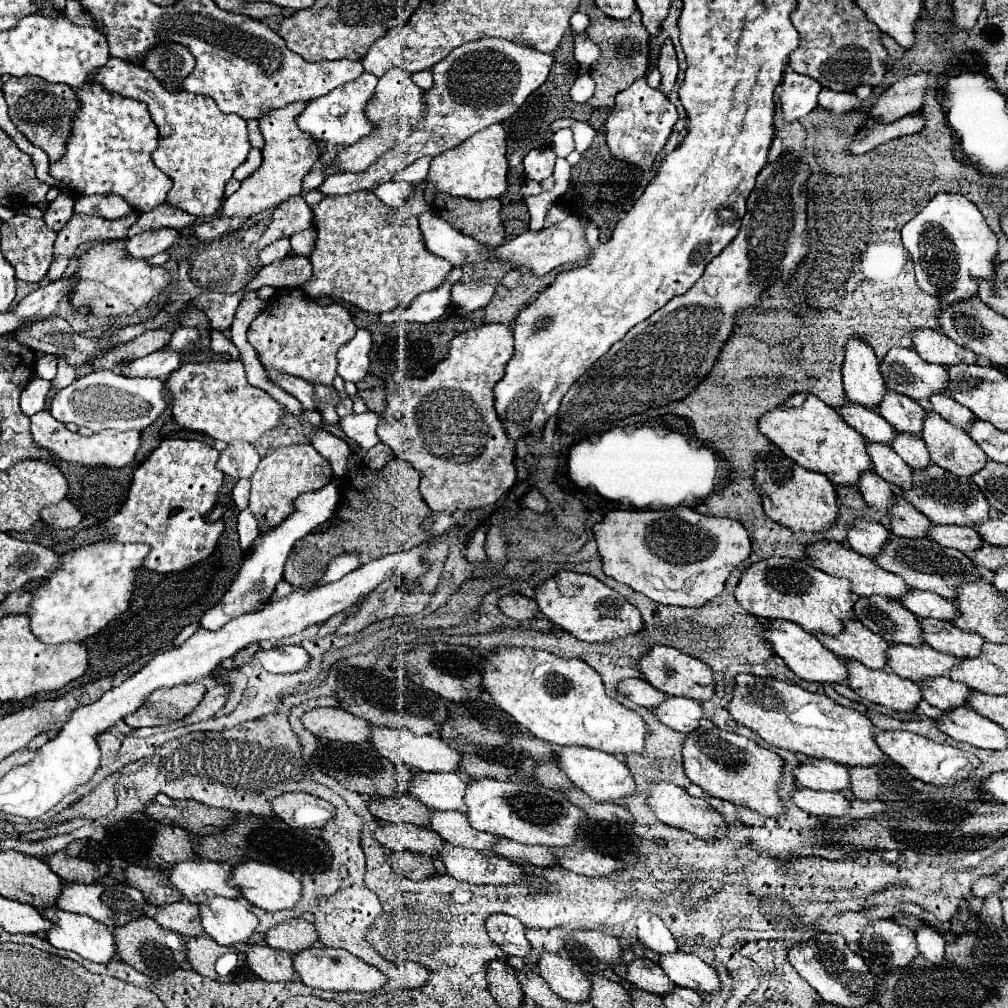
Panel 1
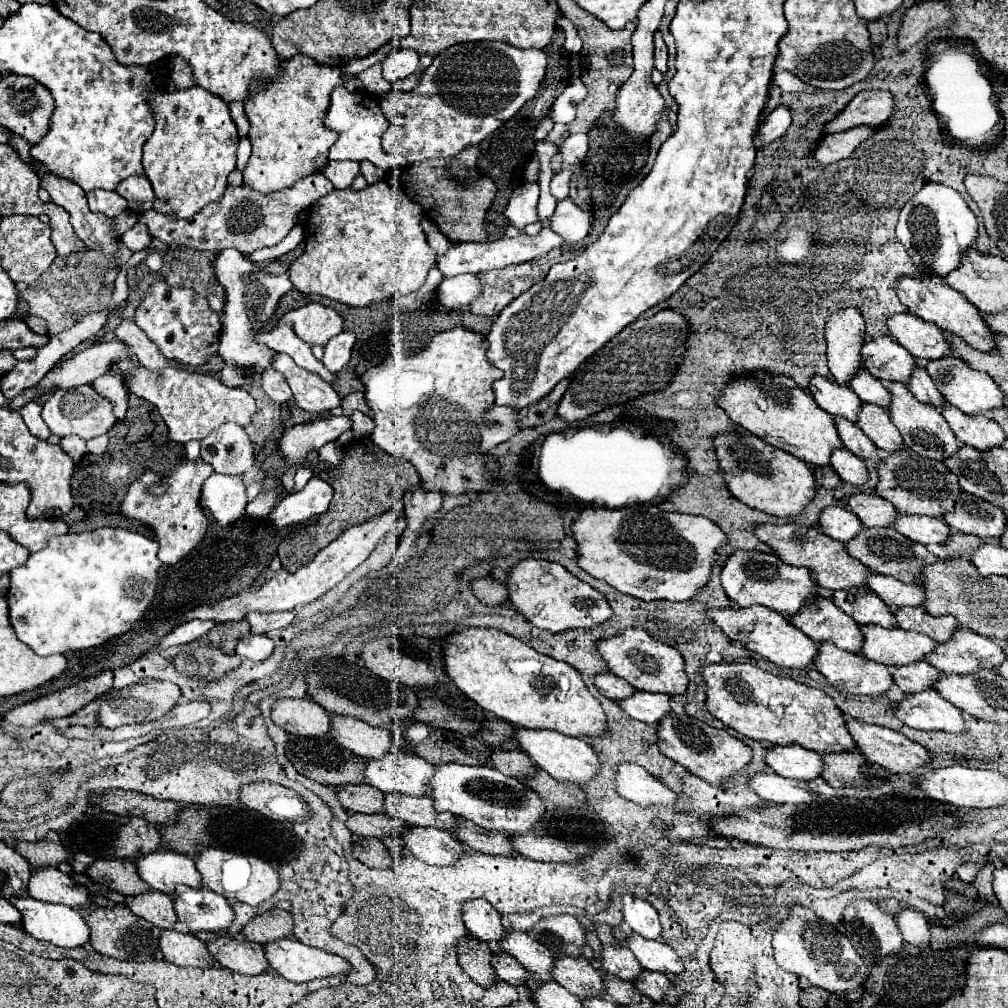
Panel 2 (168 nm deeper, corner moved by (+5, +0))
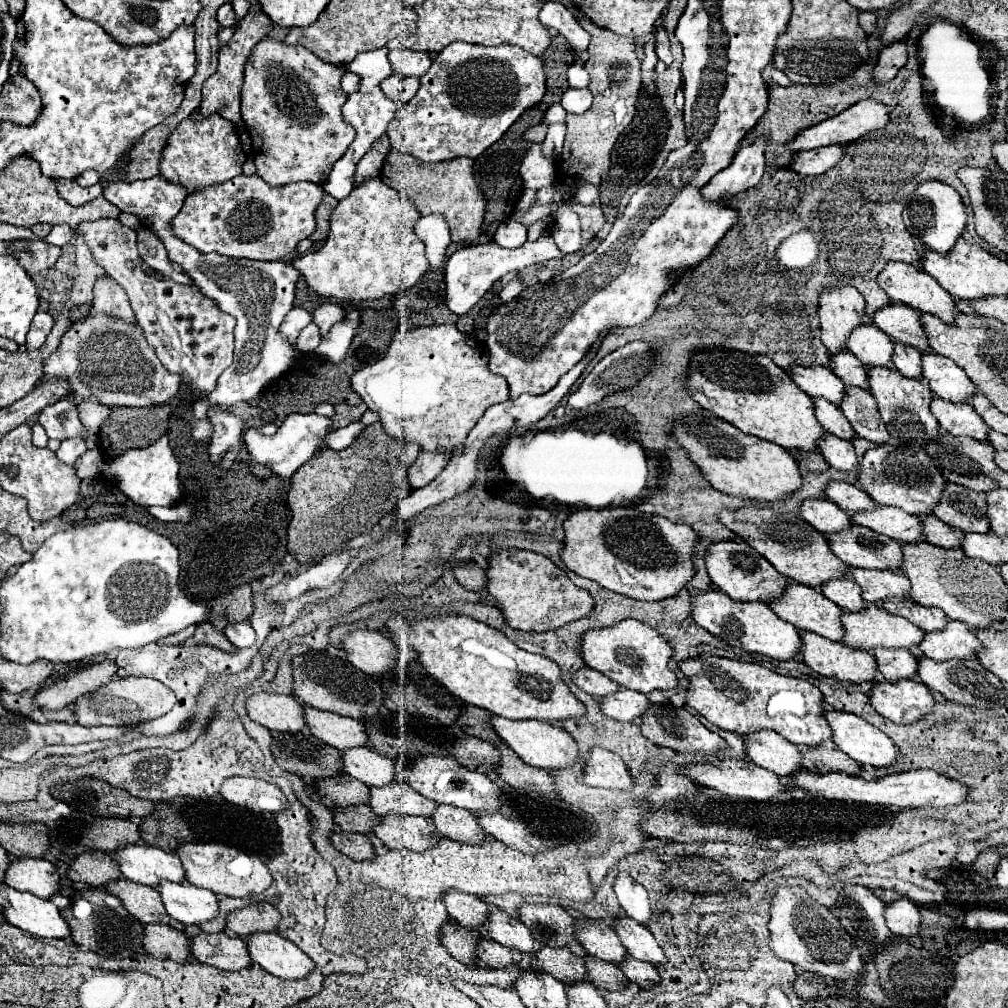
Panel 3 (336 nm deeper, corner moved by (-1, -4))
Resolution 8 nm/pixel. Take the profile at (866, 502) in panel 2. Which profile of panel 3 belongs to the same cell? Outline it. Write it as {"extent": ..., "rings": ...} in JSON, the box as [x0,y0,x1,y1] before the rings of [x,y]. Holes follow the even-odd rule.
{"extent":[826,483,878,515],"rings":[[[830,483],[826,489],[826,497],[834,501],[838,507],[842,507],[848,515],[862,513],[862,511],[874,511],[878,505],[868,497],[866,491],[848,485],[848,483]]]}

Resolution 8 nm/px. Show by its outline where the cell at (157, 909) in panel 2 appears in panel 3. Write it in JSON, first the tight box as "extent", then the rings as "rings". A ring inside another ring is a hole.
{"extent":[106,877,168,923],"rings":[[[120,877],[118,881],[110,881],[106,891],[120,897],[126,911],[132,913],[140,923],[168,923],[168,913],[162,905],[162,897],[154,887],[138,885]]]}

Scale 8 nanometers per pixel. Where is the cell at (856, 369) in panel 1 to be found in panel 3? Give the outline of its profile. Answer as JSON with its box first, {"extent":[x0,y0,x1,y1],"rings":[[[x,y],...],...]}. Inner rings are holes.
{"extent":[818,287,864,355],"rings":[[[854,287],[826,289],[818,305],[822,343],[836,355],[846,349],[852,331],[864,323],[864,297]]]}

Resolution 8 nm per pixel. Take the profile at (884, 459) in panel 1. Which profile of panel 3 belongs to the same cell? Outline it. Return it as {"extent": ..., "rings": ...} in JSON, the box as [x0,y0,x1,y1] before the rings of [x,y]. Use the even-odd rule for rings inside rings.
{"extent":[814,399,856,441],"rings":[[[814,399],[814,403],[816,403],[816,419],[828,433],[832,433],[840,439],[846,439],[846,441],[854,439],[856,431],[852,429],[850,421],[844,417],[840,407],[830,405],[828,401],[822,401],[822,399]]]}

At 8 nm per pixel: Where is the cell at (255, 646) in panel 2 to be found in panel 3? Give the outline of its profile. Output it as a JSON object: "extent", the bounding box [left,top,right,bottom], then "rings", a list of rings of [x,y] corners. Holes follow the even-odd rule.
{"extent":[226,623,256,649],"rings":[[[238,623],[238,625],[226,627],[226,637],[238,649],[246,649],[246,647],[256,645],[256,631],[250,627],[250,623]]]}

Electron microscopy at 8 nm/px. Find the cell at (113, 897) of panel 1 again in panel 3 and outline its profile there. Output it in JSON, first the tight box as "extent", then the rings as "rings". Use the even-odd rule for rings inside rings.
{"extent":[6,857,62,899],"rings":[[[30,857],[12,861],[12,869],[6,873],[6,885],[10,885],[12,889],[18,889],[18,891],[28,891],[40,899],[50,899],[50,897],[58,895],[62,889],[58,867],[46,859],[30,859]]]}

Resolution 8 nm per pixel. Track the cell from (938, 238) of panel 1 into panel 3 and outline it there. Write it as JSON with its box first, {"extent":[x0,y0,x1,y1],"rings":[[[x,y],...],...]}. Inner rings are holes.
{"extent":[904,181,966,257],"rings":[[[926,181],[918,185],[918,189],[912,193],[912,199],[906,203],[904,223],[912,237],[918,237],[920,243],[946,257],[966,229],[966,207],[958,191],[950,185],[940,181]]]}

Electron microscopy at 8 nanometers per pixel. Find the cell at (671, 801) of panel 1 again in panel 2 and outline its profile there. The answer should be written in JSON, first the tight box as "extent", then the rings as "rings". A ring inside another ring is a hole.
{"extent":[614,763,676,807],"rings":[[[620,763],[616,767],[614,789],[620,797],[634,801],[642,807],[656,803],[660,805],[676,803],[676,793],[670,791],[666,785],[662,785],[656,777],[652,777],[636,763]]]}

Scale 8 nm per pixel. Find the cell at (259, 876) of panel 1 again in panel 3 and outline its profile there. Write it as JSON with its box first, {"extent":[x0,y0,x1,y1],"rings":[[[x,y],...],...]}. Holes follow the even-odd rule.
{"extent":[178,843,272,897],"rings":[[[186,843],[178,849],[178,857],[186,869],[186,881],[196,887],[210,889],[216,895],[254,897],[272,885],[272,875],[260,857],[236,851],[222,843]]]}

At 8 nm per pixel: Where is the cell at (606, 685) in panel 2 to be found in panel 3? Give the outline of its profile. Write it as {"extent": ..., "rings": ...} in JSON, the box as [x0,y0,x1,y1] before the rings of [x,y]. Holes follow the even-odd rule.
{"extent":[572,669,620,697],"rings":[[[580,669],[578,673],[572,675],[572,681],[586,693],[590,693],[592,697],[606,697],[610,693],[620,691],[620,685],[606,679],[604,673],[598,673],[594,669]]]}

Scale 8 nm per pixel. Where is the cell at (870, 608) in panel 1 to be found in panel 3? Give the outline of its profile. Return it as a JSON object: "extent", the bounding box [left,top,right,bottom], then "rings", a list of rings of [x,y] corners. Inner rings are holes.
{"extent":[822,579,868,613],"rings":[[[852,579],[830,581],[830,585],[822,585],[822,593],[850,613],[860,613],[868,607],[866,601],[862,599],[862,589]]]}

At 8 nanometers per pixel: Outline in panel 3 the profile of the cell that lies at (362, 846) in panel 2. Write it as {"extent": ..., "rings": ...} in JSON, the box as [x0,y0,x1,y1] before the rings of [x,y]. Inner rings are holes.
{"extent":[330,831,376,861],"rings":[[[336,831],[330,839],[332,839],[332,845],[340,849],[340,853],[348,855],[354,861],[372,861],[376,857],[374,845],[366,835]]]}

